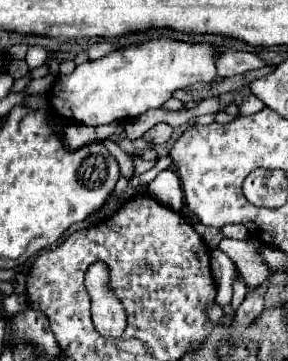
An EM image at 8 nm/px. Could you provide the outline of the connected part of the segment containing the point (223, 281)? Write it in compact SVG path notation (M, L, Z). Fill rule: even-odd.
M214 249L210 253L210 269L212 269L212 277L214 277L216 287L218 287L216 301L220 305L230 303L230 299L232 299L232 281L238 277L236 263L226 253Z

